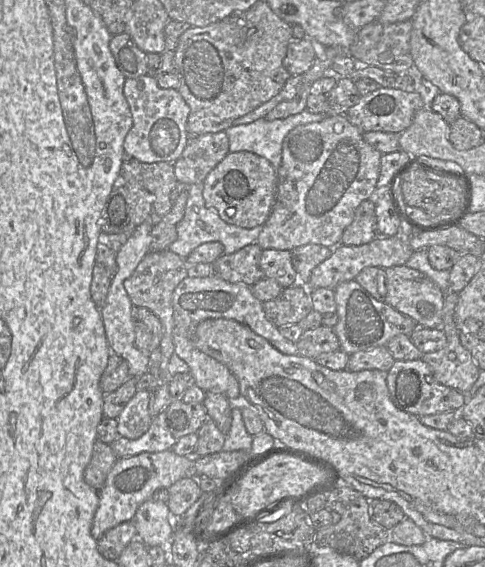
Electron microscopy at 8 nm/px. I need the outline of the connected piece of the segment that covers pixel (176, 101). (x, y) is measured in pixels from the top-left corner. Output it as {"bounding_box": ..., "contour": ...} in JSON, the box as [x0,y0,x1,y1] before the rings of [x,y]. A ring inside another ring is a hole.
{"bounding_box":[123,75,190,163],"contour":[[[149,75],[126,78],[123,93],[133,119],[132,127],[124,140],[125,157],[143,163],[174,163],[190,140],[186,129],[190,108],[182,95],[177,89],[160,88],[154,77]]]}

